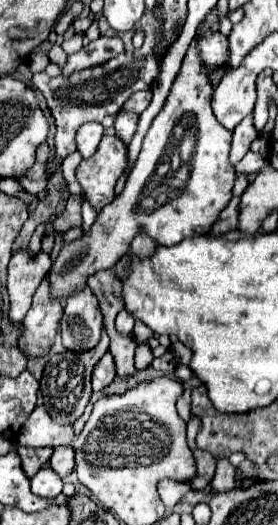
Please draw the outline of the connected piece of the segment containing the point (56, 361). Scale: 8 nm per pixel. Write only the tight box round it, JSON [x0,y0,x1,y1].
[41,329,109,423]

